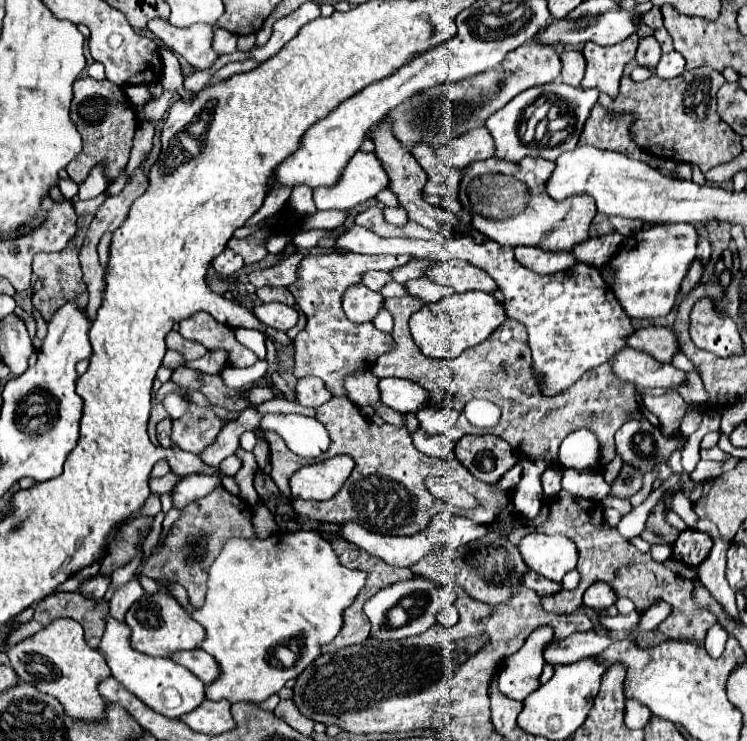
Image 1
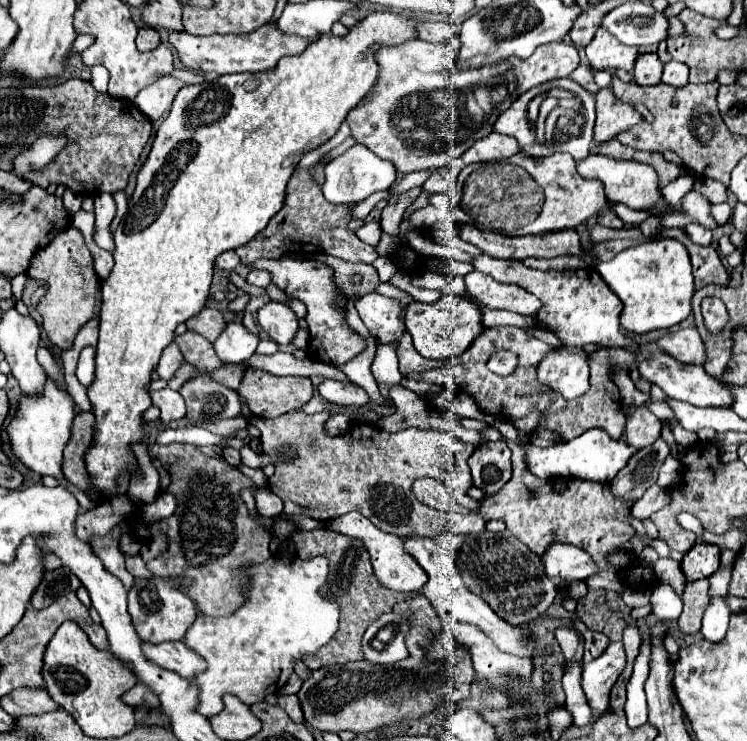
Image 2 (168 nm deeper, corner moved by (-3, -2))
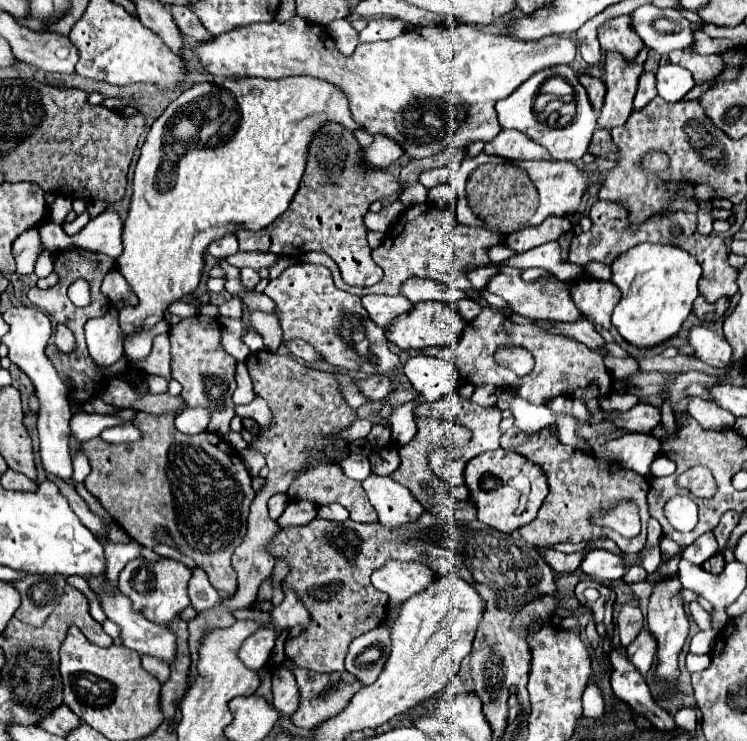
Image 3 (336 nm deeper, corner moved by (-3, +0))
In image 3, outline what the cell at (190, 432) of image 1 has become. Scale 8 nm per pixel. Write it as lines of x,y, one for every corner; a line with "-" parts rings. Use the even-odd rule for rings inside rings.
193,315
189,319
181,319
177,325
169,329
171,341
171,377
181,383
181,397
189,407
203,405
211,409
209,431
217,435
225,435
229,429
229,421
235,417
235,403
231,399
235,391
235,357
229,355
221,345
221,323
207,315

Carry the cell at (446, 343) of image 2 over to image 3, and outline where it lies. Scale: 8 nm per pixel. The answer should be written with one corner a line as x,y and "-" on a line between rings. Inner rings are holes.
427,301
427,303
417,303
409,313
403,313
399,317
395,317
387,327
385,327
385,335
387,341
397,345
399,349
425,349
425,347
433,347
433,345
451,345
463,331
465,323
459,317
459,313
455,311
453,305
449,303
439,303
439,301

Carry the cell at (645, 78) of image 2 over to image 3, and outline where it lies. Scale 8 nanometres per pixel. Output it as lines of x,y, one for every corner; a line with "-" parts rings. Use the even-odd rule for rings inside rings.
643,73
639,79
639,89
635,95
635,103
633,103
633,111
641,111
643,107
647,107
657,95
655,89
655,73

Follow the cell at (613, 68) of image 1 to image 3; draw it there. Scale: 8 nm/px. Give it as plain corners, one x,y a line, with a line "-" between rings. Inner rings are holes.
619,15
599,27
599,43
603,51
621,51
627,59
635,59
643,47
641,37
631,29
631,15

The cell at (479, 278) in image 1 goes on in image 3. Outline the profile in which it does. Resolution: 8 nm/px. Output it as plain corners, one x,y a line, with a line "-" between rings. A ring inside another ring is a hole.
545,271
543,277
539,277
539,281
523,281
519,275
511,277
511,275
499,275
493,277
487,285
489,293
495,293
499,297
503,297
515,313
529,317
529,319
545,319
545,321
567,321
573,323
577,319
581,319
579,309
575,307
575,303
571,301
571,293
569,293
569,285
565,281
559,281
551,271

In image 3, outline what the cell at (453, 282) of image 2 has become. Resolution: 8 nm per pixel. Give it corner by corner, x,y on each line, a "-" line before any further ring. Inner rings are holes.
497,265
481,267
481,269
475,269
475,271
471,271
471,273
469,273
469,281
471,281
471,285
473,285
475,289
483,291
483,289
487,289
487,281
489,281
491,277
495,277
497,273
499,273

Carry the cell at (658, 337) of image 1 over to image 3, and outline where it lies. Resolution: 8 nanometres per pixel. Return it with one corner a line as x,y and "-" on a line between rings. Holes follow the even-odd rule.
693,327
689,333
689,345
695,349
695,357
711,367
731,367
731,345
723,333
709,327

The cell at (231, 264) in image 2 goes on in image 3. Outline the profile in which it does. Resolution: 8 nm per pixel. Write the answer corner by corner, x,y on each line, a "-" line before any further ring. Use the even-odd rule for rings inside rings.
227,233
227,237
221,237
219,241
213,241
213,243
207,247
207,251
209,251
215,259
225,259
225,257
229,257
229,255
233,255
233,253
239,251
239,247
237,247
237,237
231,235
231,233

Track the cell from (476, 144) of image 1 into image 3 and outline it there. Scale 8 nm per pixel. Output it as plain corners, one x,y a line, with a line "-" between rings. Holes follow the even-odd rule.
503,129
493,141
485,143
483,149
487,155
499,155
505,159
553,159
547,149
543,149
543,145
535,145
535,141
531,141
527,135
511,129

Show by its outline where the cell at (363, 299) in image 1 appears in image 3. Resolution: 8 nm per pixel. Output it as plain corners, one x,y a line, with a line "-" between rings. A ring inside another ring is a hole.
365,295
365,297
361,297
361,301
363,301
363,307
367,309
369,317
379,327
385,327
387,321
395,319
401,313
407,313
413,307
413,303
407,297
403,297
403,295
397,295
397,297
389,297
389,295

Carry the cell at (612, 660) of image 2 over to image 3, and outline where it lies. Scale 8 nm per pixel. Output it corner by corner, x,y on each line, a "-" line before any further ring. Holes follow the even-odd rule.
643,629
639,637
627,647
627,659
641,671
641,675
647,675
655,661
655,637
651,637
649,629

